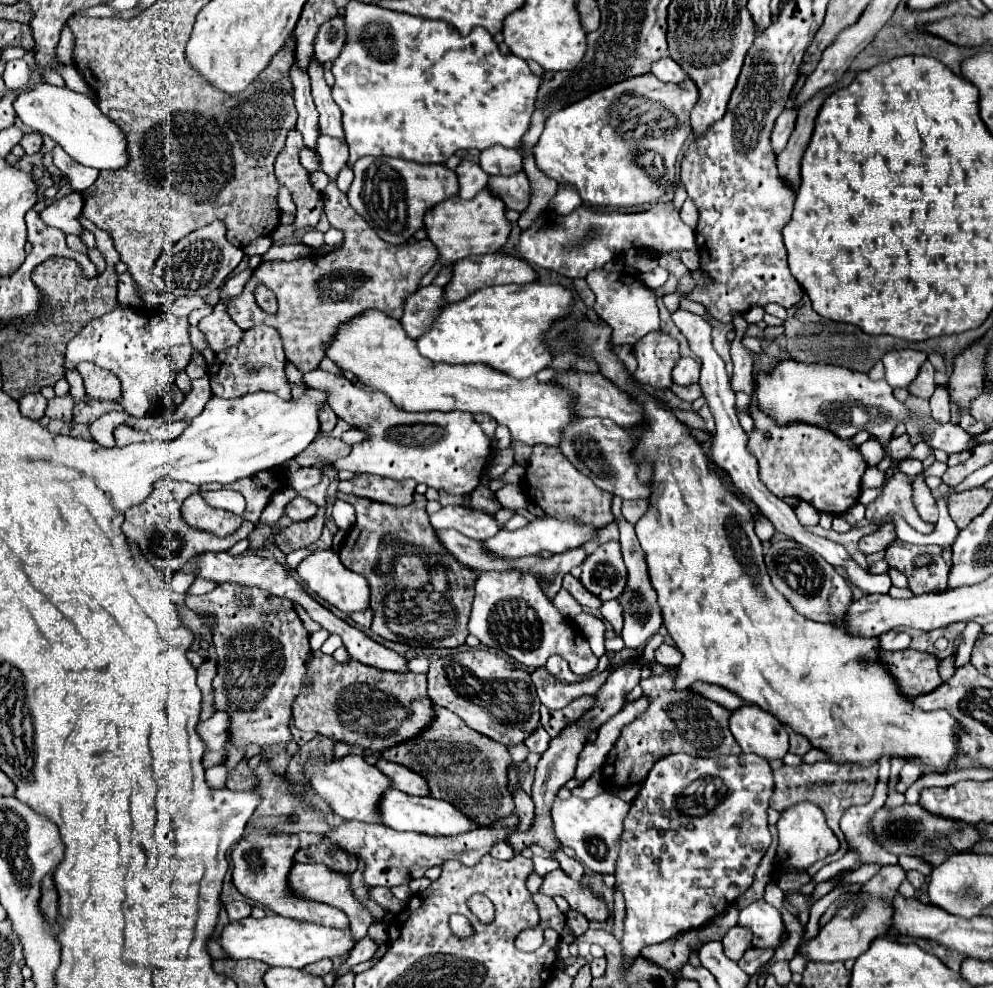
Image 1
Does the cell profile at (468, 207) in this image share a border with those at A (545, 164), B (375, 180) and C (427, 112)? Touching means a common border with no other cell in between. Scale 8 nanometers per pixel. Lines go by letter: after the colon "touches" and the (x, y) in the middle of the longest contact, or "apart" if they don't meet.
A: apart
B: touches (435, 206)
C: apart

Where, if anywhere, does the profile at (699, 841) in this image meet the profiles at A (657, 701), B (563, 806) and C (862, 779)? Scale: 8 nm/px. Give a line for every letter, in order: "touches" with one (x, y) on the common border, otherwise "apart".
A: touches (702, 756)
B: touches (619, 838)
C: touches (772, 788)

